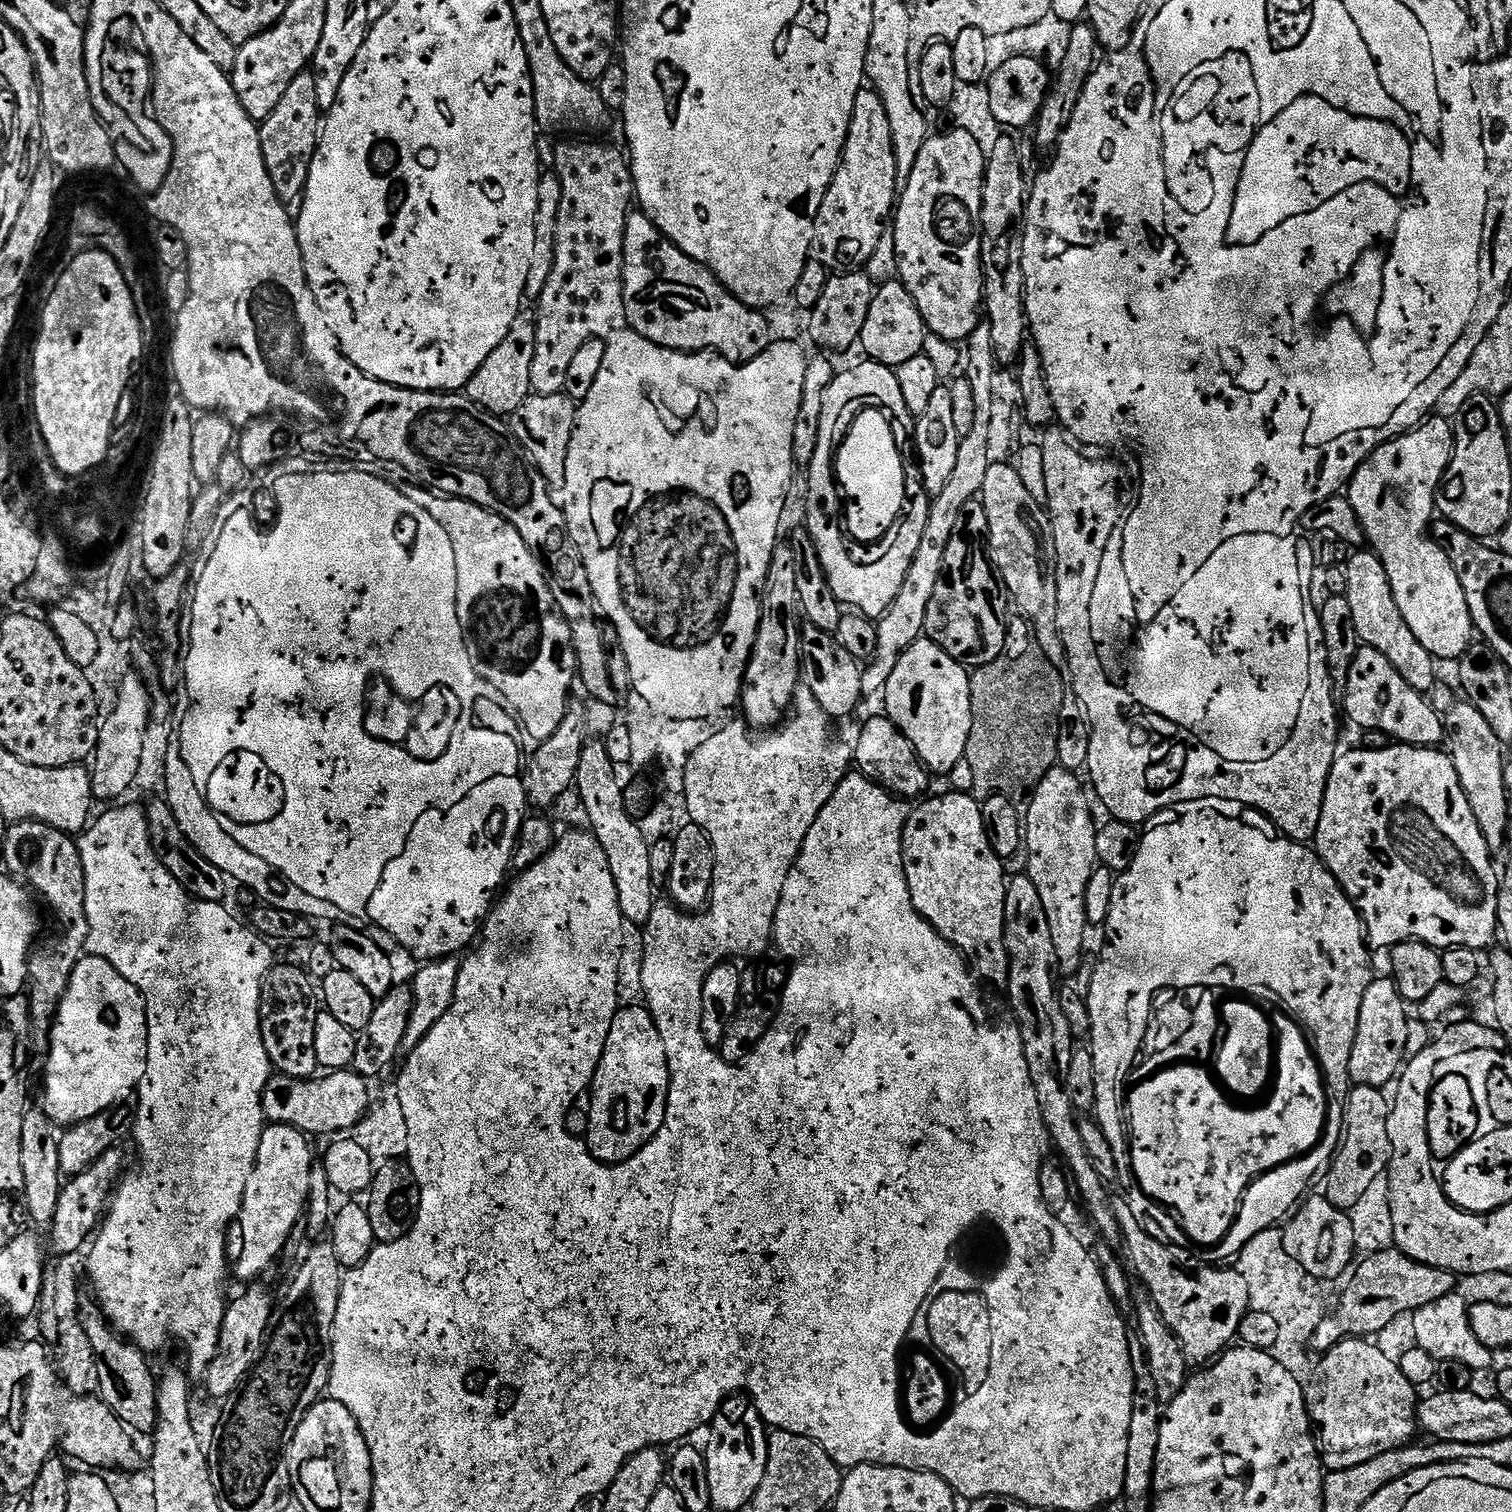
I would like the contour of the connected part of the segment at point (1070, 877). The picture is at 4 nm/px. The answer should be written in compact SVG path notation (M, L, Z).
M1062 767L1051 768L1042 778L1042 782L1038 782L1026 804L1026 875L1034 882L1034 886L1038 886L1046 918L1048 923L1054 926L1052 937L1056 947L1055 963L1064 974L1078 970L1082 953L1085 951L1084 931L1089 931L1090 925L1086 918L1084 895L1092 877L1092 869L1098 864L1098 824L1097 821L1092 821L1092 808L1084 797L1080 778L1077 773L1068 772Z

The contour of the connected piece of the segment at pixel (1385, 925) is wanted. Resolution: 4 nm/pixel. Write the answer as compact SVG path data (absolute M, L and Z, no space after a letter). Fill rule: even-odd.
M1399 742L1389 743L1388 747L1382 750L1366 750L1359 746L1353 748L1353 752L1341 751L1332 761L1332 769L1324 791L1322 814L1318 818L1318 830L1314 837L1314 851L1324 863L1324 867L1332 873L1332 877L1339 882L1340 889L1356 907L1356 912L1364 923L1367 943L1376 950L1391 950L1395 944L1401 944L1407 940L1421 940L1423 944L1429 944L1433 950L1449 948L1481 950L1480 948L1486 947L1492 939L1495 941L1498 936L1496 923L1498 888L1495 883L1479 884L1476 881L1476 872L1482 871L1488 864L1489 849L1470 810L1466 794L1458 782L1458 774L1452 765L1451 756L1447 751L1437 750L1432 746L1413 746Z

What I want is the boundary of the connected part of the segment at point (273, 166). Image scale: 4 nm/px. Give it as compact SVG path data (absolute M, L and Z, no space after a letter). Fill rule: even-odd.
M305 70L290 82L282 102L260 125L260 145L262 158L266 162L266 174L274 182L278 198L285 202L299 201L304 195L304 187L310 178L310 162L316 153L322 127L322 110L318 106L318 86L311 70Z

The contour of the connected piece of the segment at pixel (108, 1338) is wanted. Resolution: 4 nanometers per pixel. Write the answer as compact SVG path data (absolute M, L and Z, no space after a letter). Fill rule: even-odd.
M93 1310L84 1316L83 1339L91 1348L96 1363L99 1391L98 1396L133 1433L155 1433L156 1430L156 1385L157 1377L148 1369L146 1354L135 1344L125 1340L104 1319L99 1311Z

